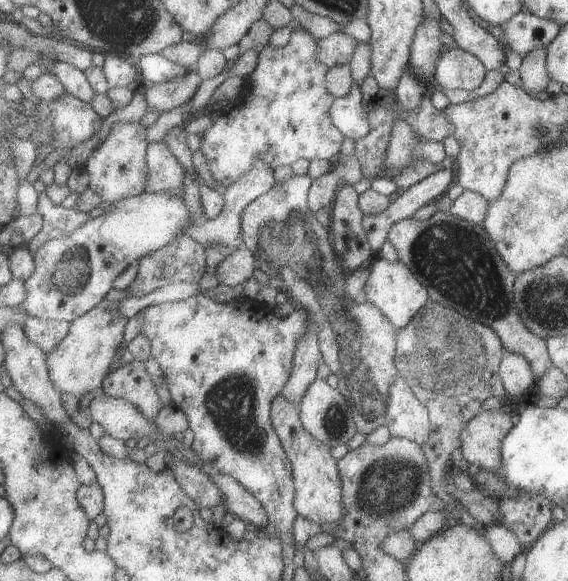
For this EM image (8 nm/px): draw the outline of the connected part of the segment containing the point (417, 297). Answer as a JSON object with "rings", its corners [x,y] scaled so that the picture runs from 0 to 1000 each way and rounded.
{"rings":[[[662,439],[653,449],[653,468],[650,468],[650,478],[646,478],[639,499],[643,499],[644,520],[653,522],[657,528],[671,537],[694,566],[715,561],[717,554],[724,552],[734,534],[752,516],[752,506],[748,506],[745,492],[731,482],[731,475],[710,451],[683,451]]]}

